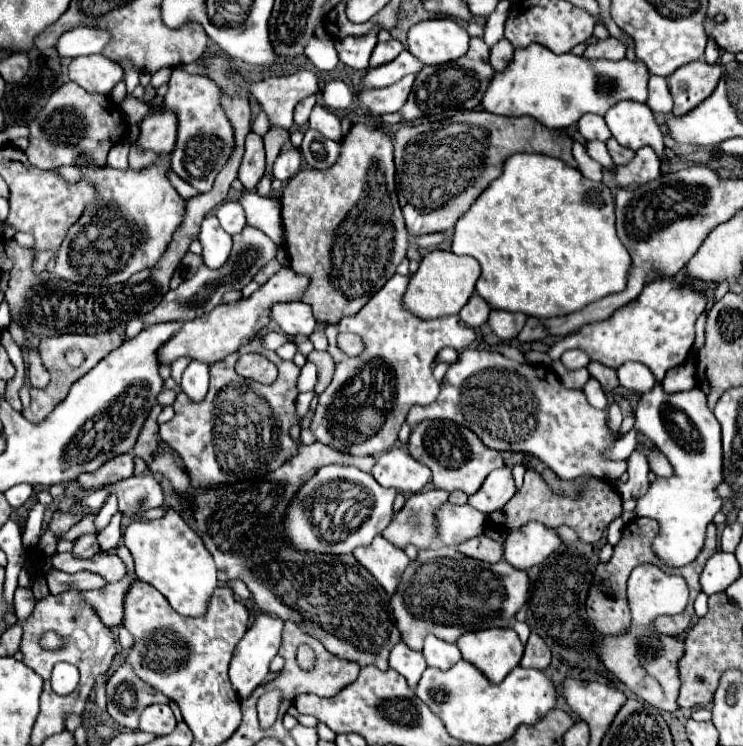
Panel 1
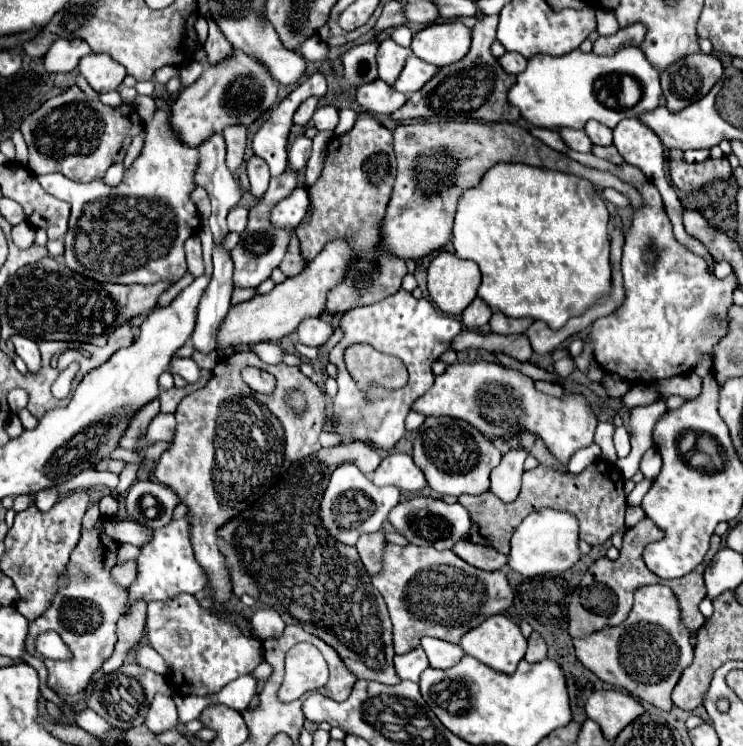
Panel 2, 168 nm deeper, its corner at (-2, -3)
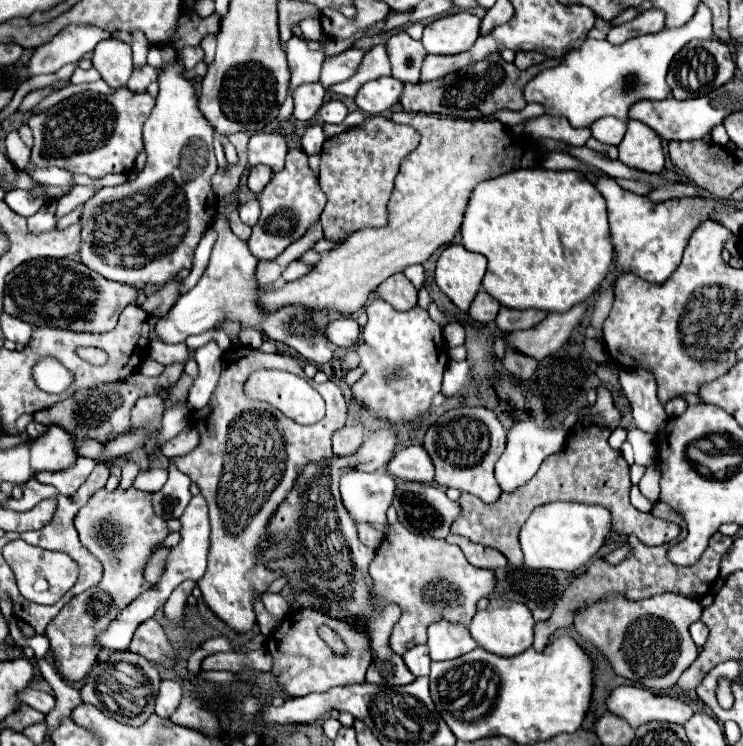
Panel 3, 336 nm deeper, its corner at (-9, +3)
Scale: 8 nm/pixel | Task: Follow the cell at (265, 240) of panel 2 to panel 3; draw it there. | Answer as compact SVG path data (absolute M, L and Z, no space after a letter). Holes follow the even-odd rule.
M291 148L287 152L285 170L277 172L257 198L261 202L261 218L253 226L253 234L249 238L249 248L257 260L277 258L289 244L299 240L309 226L319 222L325 208L325 194L319 186L319 178L309 168L307 154L301 148Z

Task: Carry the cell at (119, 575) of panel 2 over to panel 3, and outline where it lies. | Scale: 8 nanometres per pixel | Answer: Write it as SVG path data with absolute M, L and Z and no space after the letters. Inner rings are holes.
M159 548L159 550L155 552L155 556L151 556L151 560L147 562L147 568L145 568L147 582L155 584L155 580L161 580L163 570L165 570L165 560L167 560L167 554L169 554L169 548Z

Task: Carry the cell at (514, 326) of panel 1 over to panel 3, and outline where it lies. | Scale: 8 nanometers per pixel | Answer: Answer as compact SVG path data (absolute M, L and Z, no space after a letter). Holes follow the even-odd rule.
M501 308L499 316L497 316L497 326L503 332L515 332L515 330L529 330L533 326L537 326L543 318L547 316L547 312L543 310L513 310L513 308Z

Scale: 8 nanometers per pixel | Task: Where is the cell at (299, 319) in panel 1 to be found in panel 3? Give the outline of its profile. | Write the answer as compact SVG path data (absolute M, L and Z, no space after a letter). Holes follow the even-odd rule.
M339 318L339 320L331 320L327 324L327 338L331 340L331 344L341 346L341 348L351 348L361 340L361 330L359 324L353 318Z

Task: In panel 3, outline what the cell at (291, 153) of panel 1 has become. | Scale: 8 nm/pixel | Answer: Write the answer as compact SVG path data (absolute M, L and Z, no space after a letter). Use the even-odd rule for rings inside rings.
M315 124L315 126L309 126L301 138L301 148L311 156L311 154L317 154L321 152L321 146L325 142L325 132L323 132L323 126L321 124Z

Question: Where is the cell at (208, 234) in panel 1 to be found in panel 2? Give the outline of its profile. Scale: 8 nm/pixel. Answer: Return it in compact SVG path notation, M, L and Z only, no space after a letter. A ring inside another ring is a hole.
M226 234L226 238L218 244L214 244L214 250L212 250L212 260L214 260L214 274L212 274L212 280L206 288L206 296L200 300L200 306L198 306L198 320L196 320L196 328L194 328L194 334L192 334L192 342L194 342L194 348L200 350L200 352L212 352L214 350L214 334L220 326L220 322L224 320L228 308L230 308L230 294L234 290L232 286L232 272L234 272L234 264L232 264L232 248L238 244L240 240L240 234Z

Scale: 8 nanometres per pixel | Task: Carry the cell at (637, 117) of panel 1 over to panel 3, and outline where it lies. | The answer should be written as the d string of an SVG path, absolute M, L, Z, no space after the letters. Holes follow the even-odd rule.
M629 120L627 134L619 144L619 160L625 166L637 168L641 172L661 172L665 164L661 138L655 132L651 132L651 128L647 128L645 124Z

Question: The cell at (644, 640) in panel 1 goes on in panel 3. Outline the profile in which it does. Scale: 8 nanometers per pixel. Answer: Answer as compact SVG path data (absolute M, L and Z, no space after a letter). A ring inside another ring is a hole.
M607 594L599 598L597 602L581 608L575 614L575 630L587 638L613 666L613 670L633 682L639 682L645 688L651 690L665 690L677 684L679 676L683 670L691 666L691 662L697 658L697 646L689 634L689 626L701 618L701 606L697 600L691 600L687 596L679 594L659 594L653 598L643 598L643 600L629 600L623 594Z

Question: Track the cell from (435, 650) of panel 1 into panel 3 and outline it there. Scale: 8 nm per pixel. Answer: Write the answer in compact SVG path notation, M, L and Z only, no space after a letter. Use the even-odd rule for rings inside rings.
M435 622L429 626L429 656L431 660L453 660L477 648L469 628L459 622Z

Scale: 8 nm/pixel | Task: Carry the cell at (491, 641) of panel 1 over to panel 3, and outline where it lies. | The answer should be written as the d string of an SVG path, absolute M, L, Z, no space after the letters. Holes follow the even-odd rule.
M507 600L497 608L485 608L477 612L469 624L469 630L471 630L473 640L481 648L497 656L517 656L525 652L527 648L531 648L533 644L533 616L531 616L531 610L521 602Z

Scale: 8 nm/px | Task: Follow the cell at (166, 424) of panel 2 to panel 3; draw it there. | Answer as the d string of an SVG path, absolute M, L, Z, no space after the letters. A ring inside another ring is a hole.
M77 458L77 462L73 466L69 466L67 470L57 470L57 472L37 472L35 478L43 484L51 484L55 486L61 494L73 494L91 474L91 470L95 468L95 460L91 458Z

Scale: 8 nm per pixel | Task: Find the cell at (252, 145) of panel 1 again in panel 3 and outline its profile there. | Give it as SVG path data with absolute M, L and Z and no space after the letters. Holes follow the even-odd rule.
M263 164L251 168L251 172L249 172L249 190L251 190L253 194L259 194L259 192L267 186L267 182L271 180L271 176L273 176L271 168L267 168L267 166L263 166Z

